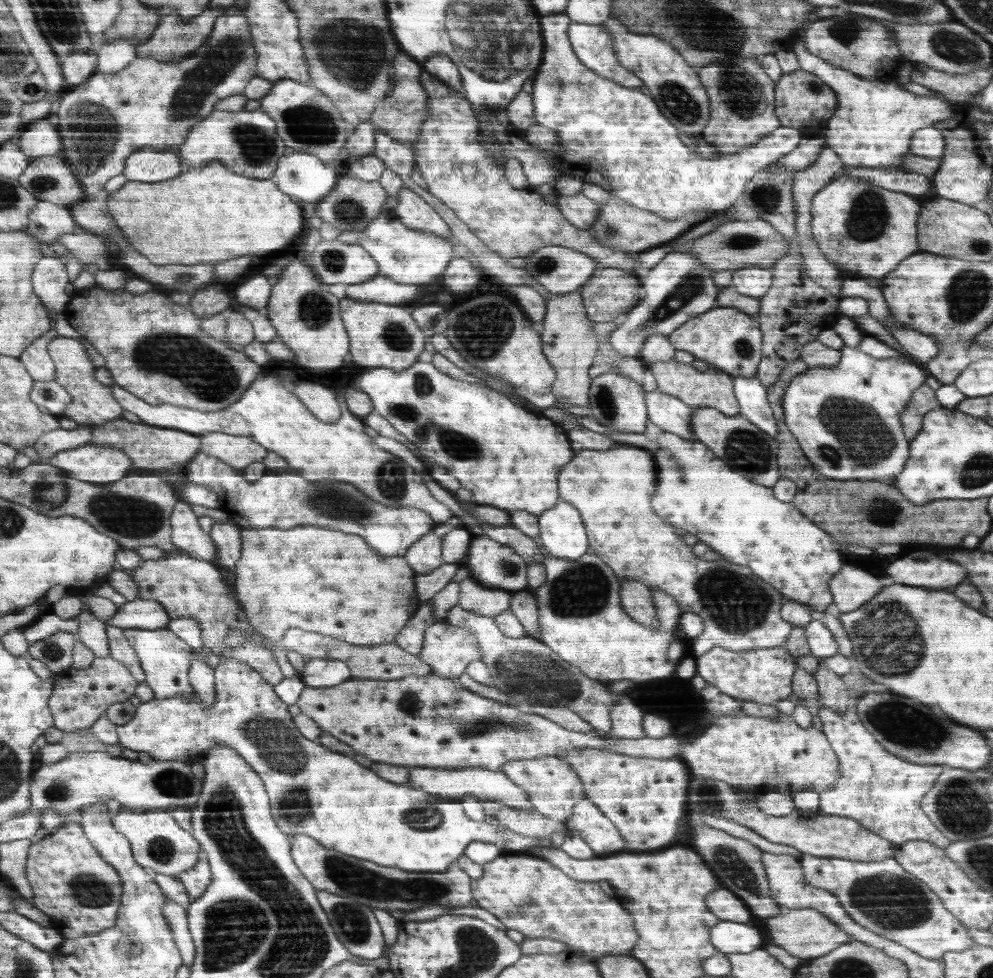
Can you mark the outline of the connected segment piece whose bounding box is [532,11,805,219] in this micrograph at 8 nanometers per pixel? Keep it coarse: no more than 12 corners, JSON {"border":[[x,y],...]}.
{"border":[[564,11],[542,16],[543,148],[664,219],[720,212],[804,133],[692,154],[650,95],[596,74]]}

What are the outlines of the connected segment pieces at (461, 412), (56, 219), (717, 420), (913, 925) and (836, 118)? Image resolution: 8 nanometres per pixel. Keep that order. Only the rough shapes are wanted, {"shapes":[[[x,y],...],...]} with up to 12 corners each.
{"shapes":[[[416,362],[366,392],[471,500],[538,519],[575,452],[561,424]],[[39,201],[26,231],[51,245],[77,232],[71,206]],[[692,413],[691,440],[766,487],[781,480],[777,440],[746,416]],[[803,853],[804,881],[929,959],[975,944],[894,857]],[[808,52],[837,95],[825,144],[844,165],[894,168],[954,103],[865,79]]]}

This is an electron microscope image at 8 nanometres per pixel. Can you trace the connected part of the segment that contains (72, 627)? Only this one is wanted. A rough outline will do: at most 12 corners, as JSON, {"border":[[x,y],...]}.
{"border":[[50,612],[27,626],[34,645],[60,631],[79,636],[82,616],[65,619]]}

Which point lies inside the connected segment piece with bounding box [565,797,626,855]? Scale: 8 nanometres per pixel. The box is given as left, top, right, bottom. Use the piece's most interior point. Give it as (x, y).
(600, 834)

